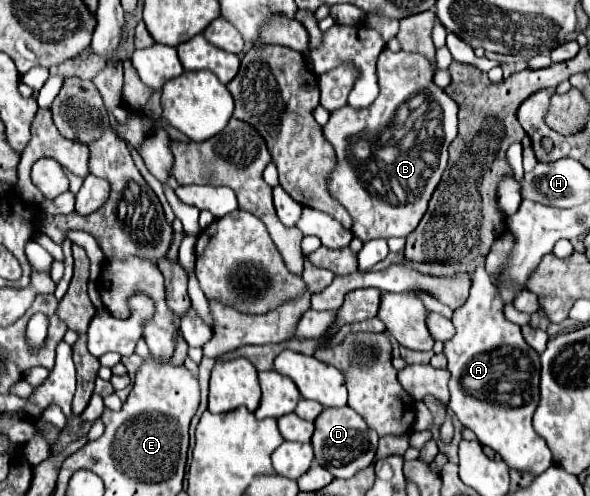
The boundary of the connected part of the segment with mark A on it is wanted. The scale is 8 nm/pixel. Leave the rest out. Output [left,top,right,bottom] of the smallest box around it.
[444,262,552,476]

